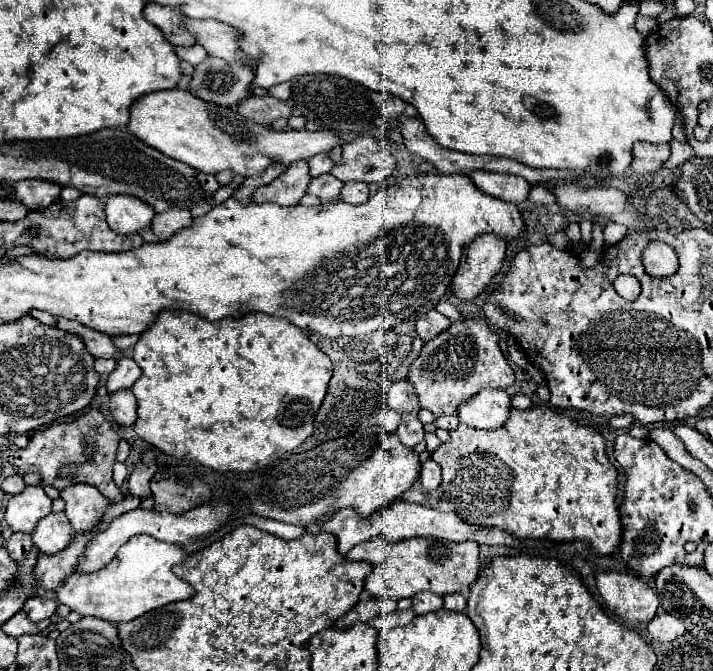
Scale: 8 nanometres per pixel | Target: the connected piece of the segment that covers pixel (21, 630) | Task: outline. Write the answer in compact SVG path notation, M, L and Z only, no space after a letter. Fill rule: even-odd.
M21 610L21 612L17 612L9 622L5 622L5 626L1 628L5 634L9 634L9 636L13 636L13 638L17 638L17 636L21 636L21 634L39 634L41 632L41 628L35 624L35 622L31 622L29 620L29 616Z

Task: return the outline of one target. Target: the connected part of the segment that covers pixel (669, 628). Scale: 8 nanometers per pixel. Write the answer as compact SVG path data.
M663 614L663 616L655 616L649 624L647 624L647 632L651 634L653 640L659 642L673 642L677 638L681 638L685 634L685 628L681 624L681 620L677 620L671 614Z

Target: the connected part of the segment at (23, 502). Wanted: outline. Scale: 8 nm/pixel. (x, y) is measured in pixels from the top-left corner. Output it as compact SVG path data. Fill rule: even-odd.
M27 486L23 492L11 496L5 508L5 520L15 532L31 534L35 524L51 512L51 498L39 486Z

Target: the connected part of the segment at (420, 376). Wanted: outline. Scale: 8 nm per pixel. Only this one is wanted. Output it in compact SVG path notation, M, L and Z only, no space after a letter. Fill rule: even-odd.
M469 316L461 322L453 322L447 332L423 344L421 354L409 366L409 374L419 406L427 408L437 418L447 414L457 416L457 406L485 388L507 390L515 384L513 370L499 348L499 336L493 334L483 320L473 320Z

